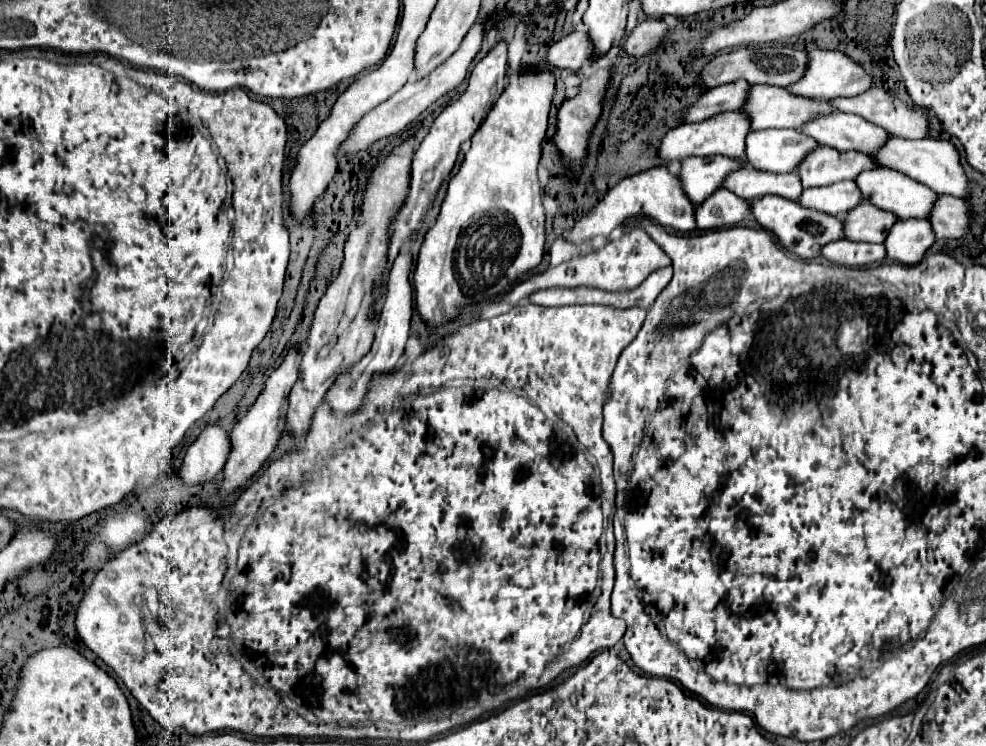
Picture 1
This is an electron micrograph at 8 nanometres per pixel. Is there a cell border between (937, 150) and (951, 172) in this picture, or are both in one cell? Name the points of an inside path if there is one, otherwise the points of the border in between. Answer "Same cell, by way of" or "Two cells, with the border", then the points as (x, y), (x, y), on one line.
Same cell, by way of (951, 168)

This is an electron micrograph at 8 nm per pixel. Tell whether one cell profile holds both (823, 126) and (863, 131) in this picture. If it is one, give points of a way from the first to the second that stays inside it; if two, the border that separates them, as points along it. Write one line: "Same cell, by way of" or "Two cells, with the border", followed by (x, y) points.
Same cell, by way of (843, 126)

